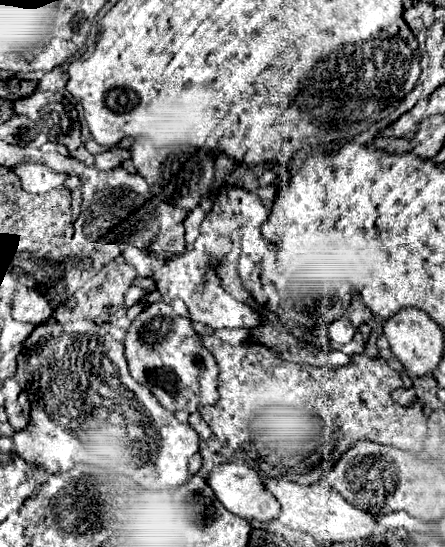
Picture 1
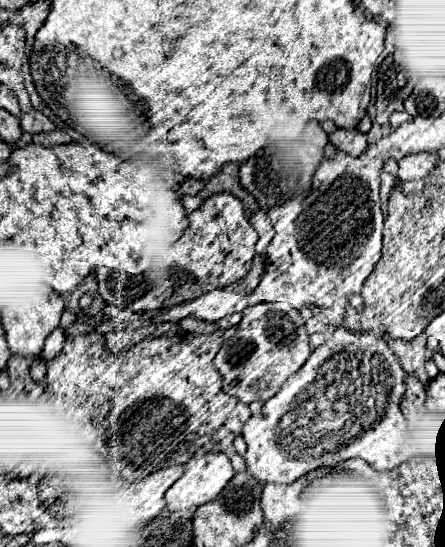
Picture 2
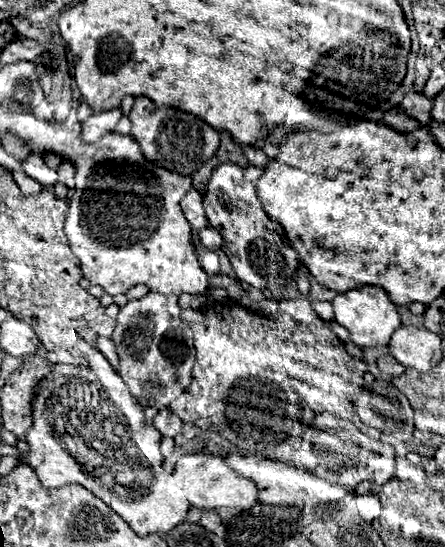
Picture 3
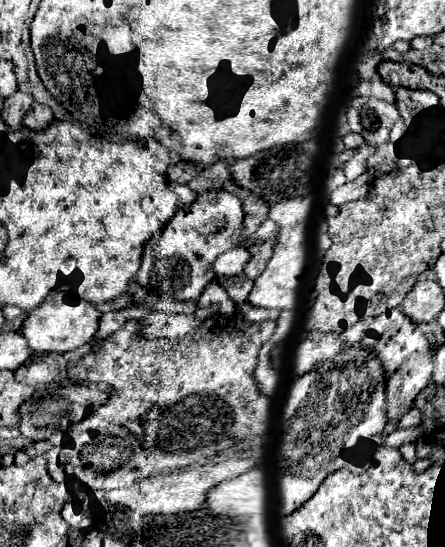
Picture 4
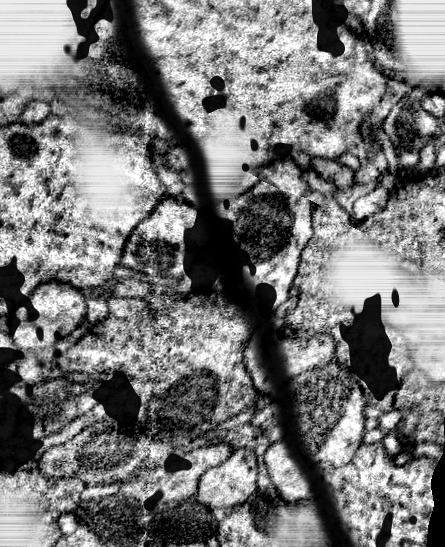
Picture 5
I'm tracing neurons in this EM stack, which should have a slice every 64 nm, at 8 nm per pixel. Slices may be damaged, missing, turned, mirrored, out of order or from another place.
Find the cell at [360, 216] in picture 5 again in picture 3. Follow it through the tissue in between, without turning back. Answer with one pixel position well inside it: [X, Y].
[34, 166]

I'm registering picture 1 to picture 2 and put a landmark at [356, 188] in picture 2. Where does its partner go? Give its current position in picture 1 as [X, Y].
[104, 197]

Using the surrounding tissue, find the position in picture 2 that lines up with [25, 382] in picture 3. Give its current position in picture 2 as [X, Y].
[399, 370]

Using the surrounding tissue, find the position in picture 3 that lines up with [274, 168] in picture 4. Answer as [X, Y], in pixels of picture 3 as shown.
[190, 139]

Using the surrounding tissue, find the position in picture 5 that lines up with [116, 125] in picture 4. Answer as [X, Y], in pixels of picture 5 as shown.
[118, 116]

